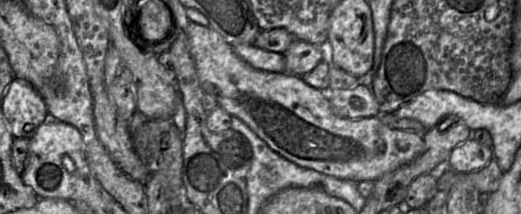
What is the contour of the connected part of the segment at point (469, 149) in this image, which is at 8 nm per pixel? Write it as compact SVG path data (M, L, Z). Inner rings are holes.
M470 136L451 151L447 165L457 172L473 172L485 167L491 159L492 148L482 145Z

